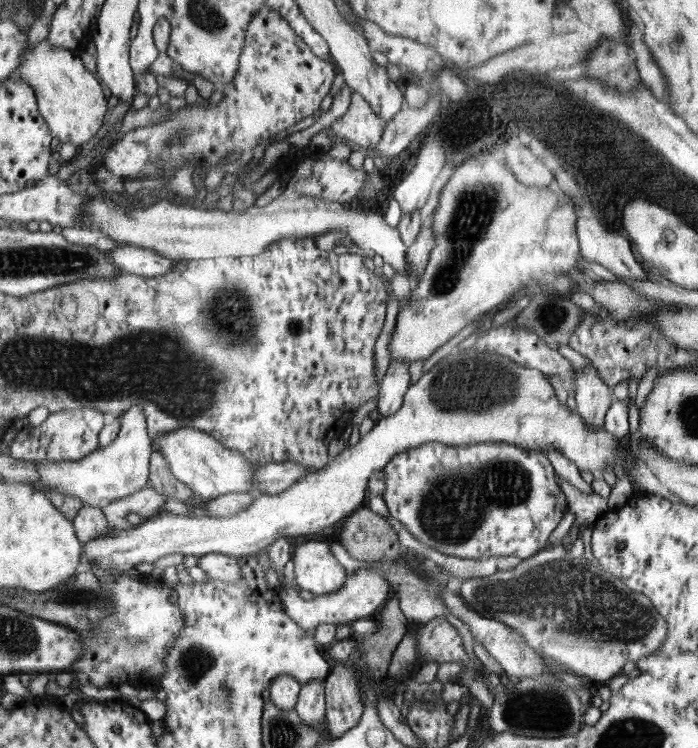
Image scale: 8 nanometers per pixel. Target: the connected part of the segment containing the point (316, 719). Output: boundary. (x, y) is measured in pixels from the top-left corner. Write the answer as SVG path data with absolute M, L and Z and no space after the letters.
M312 680L301 686L295 710L300 718L311 727L323 728L325 720L326 680Z

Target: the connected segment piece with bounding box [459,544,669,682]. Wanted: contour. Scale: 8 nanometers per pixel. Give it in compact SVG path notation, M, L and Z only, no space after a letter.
M555 545L550 550L542 550L542 553L534 554L534 557L525 559L520 565L516 566L510 572L498 572L486 578L470 578L464 580L460 587L459 595L462 601L468 605L468 609L476 611L484 618L497 620L512 627L518 634L521 634L534 650L537 651L550 664L563 668L565 670L574 671L576 676L584 675L584 678L590 678L596 682L610 682L611 679L622 673L622 668L626 666L626 662L638 662L646 658L652 652L656 652L662 642L669 634L669 624L661 614L658 614L657 608L650 602L650 598L646 598L645 594L633 591L626 583L620 579L614 578L614 575L602 570L596 560L588 560L586 558L574 558L570 555L566 545Z

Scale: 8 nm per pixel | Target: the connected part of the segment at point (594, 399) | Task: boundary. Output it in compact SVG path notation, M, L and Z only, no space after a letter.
M588 362L582 369L574 368L573 375L577 413L594 430L604 429L604 416L612 408L612 390L604 384L597 368Z

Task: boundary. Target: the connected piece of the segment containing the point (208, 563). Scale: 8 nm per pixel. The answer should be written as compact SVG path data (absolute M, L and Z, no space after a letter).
M209 553L198 557L197 566L206 573L210 581L236 584L242 578L240 560L232 556Z

